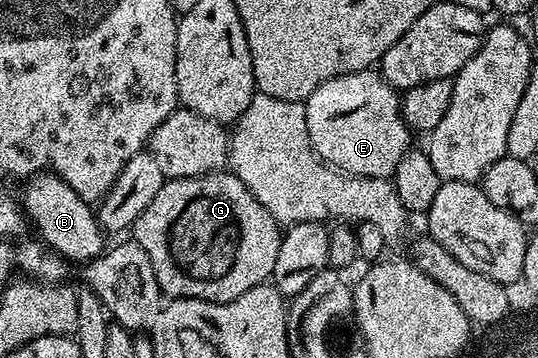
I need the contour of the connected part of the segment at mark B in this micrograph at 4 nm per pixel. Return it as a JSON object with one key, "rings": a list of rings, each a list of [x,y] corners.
{"rings":[[[42,172],[24,179],[25,186],[19,193],[19,206],[26,219],[37,229],[36,237],[49,249],[60,254],[73,264],[84,264],[103,253],[106,249],[106,231],[97,221],[94,207],[85,202],[71,184],[67,184],[58,174]]]}

